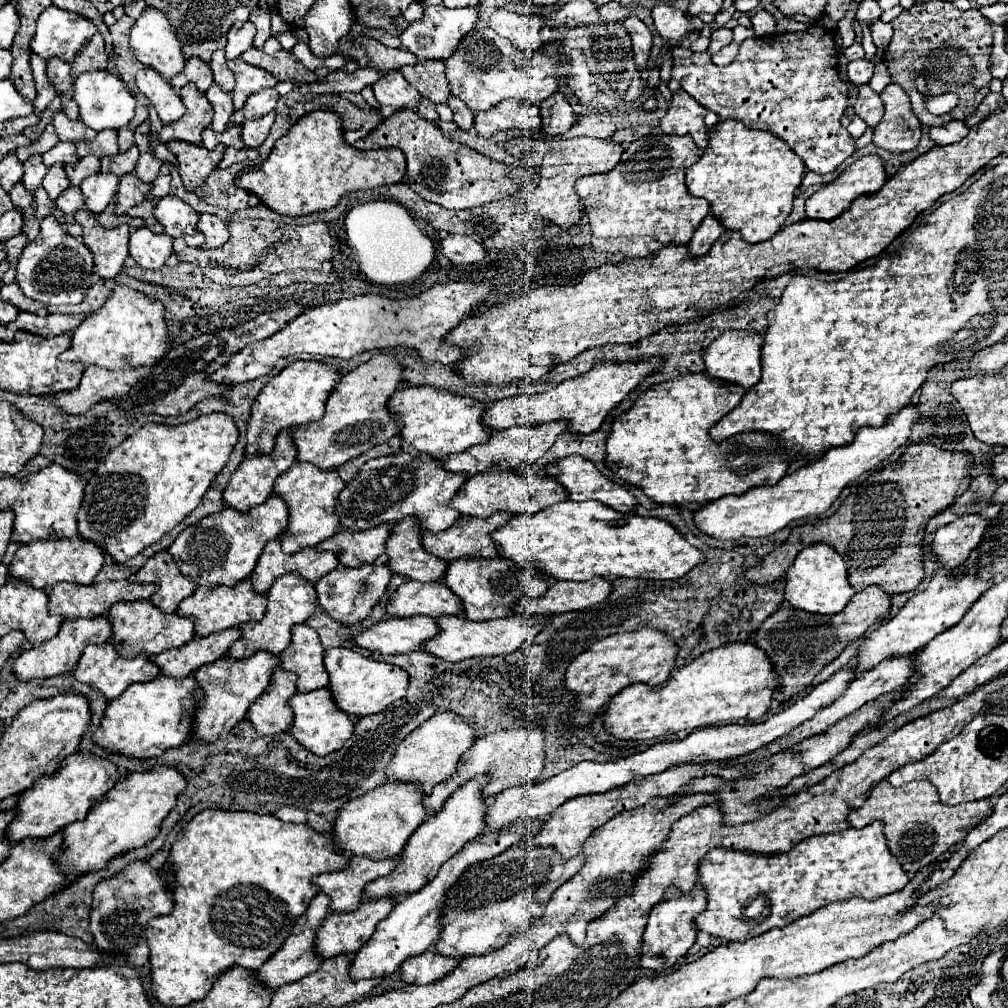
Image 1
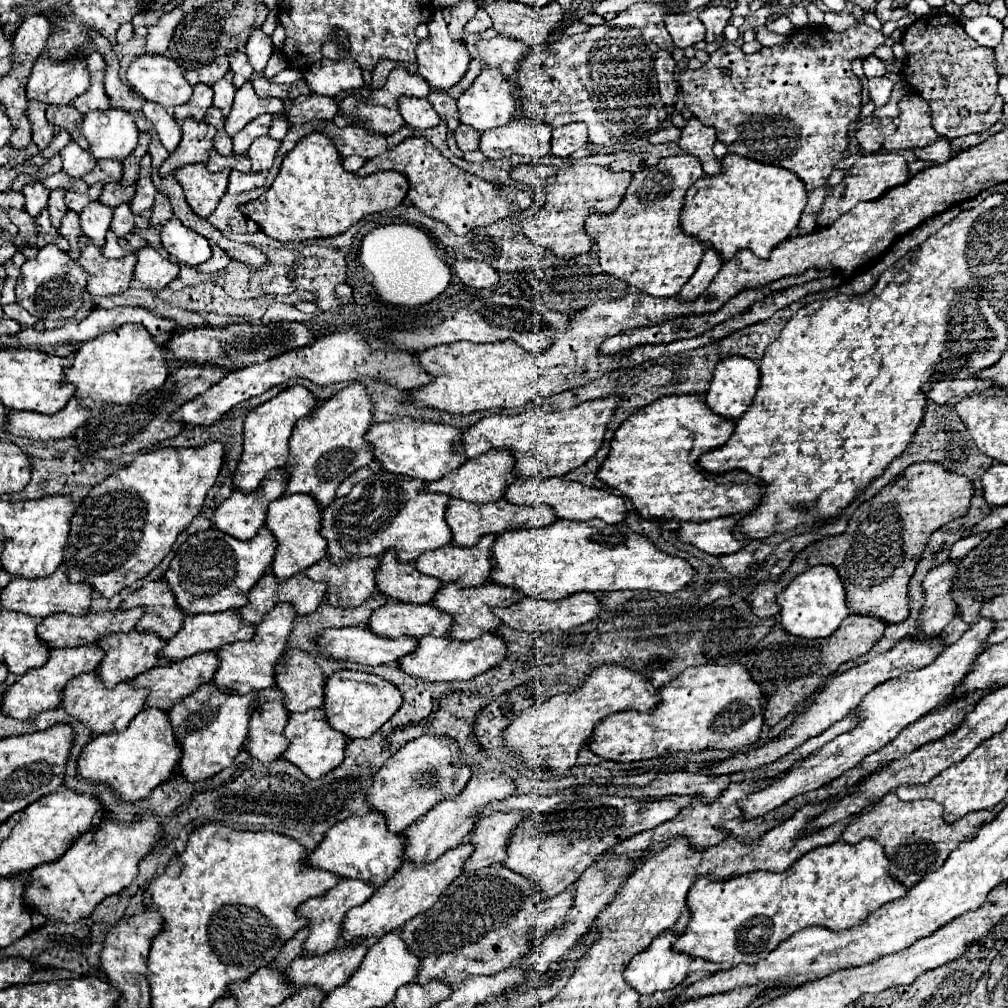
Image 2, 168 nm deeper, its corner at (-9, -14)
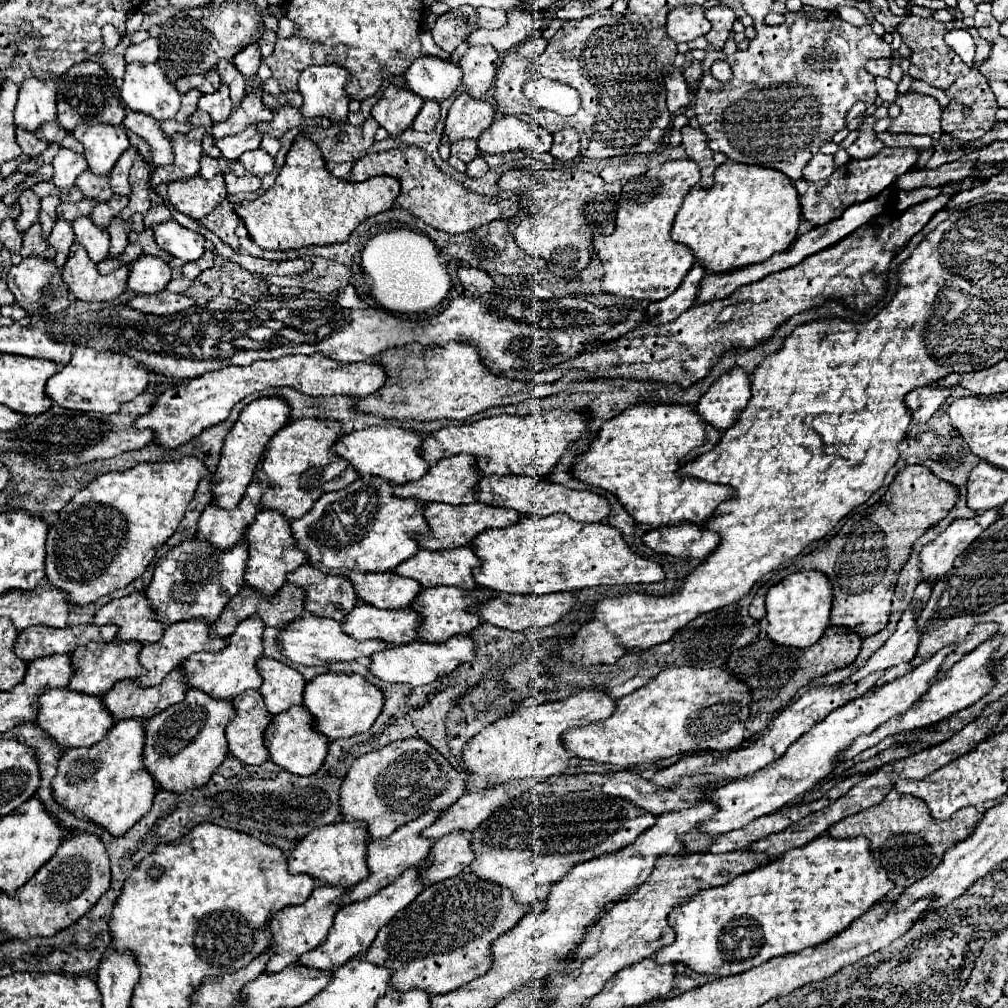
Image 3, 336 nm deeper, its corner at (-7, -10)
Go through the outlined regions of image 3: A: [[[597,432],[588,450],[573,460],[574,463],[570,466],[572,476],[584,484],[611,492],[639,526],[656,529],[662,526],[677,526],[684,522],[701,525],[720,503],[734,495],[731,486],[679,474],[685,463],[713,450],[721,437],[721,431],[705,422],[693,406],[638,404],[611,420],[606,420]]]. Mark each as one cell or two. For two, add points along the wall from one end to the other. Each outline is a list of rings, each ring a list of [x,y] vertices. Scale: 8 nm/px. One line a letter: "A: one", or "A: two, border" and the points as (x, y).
A: one

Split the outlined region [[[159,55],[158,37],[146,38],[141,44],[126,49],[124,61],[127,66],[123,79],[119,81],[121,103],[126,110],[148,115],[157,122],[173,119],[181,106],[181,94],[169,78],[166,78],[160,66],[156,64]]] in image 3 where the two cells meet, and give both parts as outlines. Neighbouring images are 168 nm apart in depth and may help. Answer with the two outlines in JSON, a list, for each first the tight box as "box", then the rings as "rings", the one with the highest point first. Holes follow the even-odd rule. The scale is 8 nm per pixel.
[{"box":[124,37,159,64],"rings":[[[158,37],[146,38],[141,44],[131,45],[126,49],[124,61],[126,64],[139,62],[142,64],[155,63],[159,55]]]},{"box":[119,62,181,122],"rings":[[[132,62],[127,64],[124,77],[119,81],[119,84],[121,103],[125,105],[126,110],[148,115],[157,122],[173,119],[179,112],[181,94],[156,63]]]}]

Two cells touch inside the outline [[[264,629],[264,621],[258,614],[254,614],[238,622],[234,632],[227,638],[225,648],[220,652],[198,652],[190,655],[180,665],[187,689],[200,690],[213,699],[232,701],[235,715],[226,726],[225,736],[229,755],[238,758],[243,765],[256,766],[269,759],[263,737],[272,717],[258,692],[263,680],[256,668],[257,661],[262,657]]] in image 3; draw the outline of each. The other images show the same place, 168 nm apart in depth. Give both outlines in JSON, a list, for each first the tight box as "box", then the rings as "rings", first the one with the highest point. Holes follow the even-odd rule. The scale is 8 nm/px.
[{"box":[180,614,264,701],"rings":[[[254,614],[238,622],[234,632],[227,638],[225,648],[220,652],[198,652],[186,658],[180,667],[184,671],[187,689],[200,690],[213,699],[229,701],[246,690],[258,690],[263,680],[256,663],[262,657],[264,629],[264,621],[258,614]]]},{"box":[225,690,272,765],"rings":[[[246,690],[232,700],[235,711],[234,718],[226,726],[225,736],[229,755],[238,758],[243,765],[260,765],[269,759],[265,743],[263,743],[264,730],[270,724],[272,717],[268,714],[264,700],[258,690]]]}]

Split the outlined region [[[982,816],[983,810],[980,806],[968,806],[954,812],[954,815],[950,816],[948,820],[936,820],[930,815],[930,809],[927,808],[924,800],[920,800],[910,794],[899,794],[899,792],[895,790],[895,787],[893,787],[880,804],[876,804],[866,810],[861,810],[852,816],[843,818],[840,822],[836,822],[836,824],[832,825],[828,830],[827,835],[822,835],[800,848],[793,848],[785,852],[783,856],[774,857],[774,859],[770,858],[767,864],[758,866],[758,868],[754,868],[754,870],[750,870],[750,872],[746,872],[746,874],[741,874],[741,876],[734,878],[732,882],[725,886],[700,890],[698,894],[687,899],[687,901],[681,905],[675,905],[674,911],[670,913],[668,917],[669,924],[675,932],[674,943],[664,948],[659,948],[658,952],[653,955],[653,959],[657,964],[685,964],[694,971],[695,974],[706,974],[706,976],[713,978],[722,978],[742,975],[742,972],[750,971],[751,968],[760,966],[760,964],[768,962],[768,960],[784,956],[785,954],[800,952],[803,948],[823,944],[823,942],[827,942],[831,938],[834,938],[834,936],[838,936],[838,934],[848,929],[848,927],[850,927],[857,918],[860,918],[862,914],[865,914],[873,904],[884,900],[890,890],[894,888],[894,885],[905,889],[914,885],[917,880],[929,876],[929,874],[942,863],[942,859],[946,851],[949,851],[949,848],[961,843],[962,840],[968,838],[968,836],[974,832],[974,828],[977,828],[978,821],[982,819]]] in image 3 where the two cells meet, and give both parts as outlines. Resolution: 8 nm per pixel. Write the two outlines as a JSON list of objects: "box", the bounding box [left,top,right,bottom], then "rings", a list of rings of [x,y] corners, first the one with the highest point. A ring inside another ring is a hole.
[{"box":[827,787,982,889],"rings":[[[893,787],[880,804],[836,822],[827,835],[837,839],[857,836],[868,839],[872,856],[886,869],[889,880],[895,886],[905,889],[914,885],[917,880],[929,876],[942,863],[949,848],[961,843],[974,832],[982,816],[980,806],[968,806],[954,812],[948,820],[936,820],[930,815],[930,809],[924,800],[910,794],[899,794]]]},{"box":[653,835,894,978],"rings":[[[822,835],[812,842],[801,846],[800,848],[793,848],[785,852],[783,856],[769,859],[767,864],[758,866],[746,874],[741,874],[732,880],[732,882],[725,886],[718,886],[717,888],[707,888],[700,890],[698,894],[687,899],[681,905],[675,905],[674,911],[669,914],[668,921],[670,926],[674,929],[675,939],[674,943],[664,948],[659,948],[658,952],[653,955],[653,959],[657,964],[676,965],[678,963],[685,964],[688,968],[694,971],[695,974],[706,974],[713,978],[722,978],[728,976],[742,975],[742,972],[750,971],[755,966],[768,962],[768,960],[784,956],[794,952],[800,952],[803,948],[815,947],[823,942],[827,942],[834,936],[838,936],[841,932],[848,929],[853,922],[860,918],[862,914],[872,907],[873,904],[884,900],[886,895],[894,888],[894,884],[889,880],[886,869],[882,868],[880,863],[874,859],[872,852],[869,849],[868,839],[863,836],[850,837],[844,839],[832,838],[830,835]]]}]

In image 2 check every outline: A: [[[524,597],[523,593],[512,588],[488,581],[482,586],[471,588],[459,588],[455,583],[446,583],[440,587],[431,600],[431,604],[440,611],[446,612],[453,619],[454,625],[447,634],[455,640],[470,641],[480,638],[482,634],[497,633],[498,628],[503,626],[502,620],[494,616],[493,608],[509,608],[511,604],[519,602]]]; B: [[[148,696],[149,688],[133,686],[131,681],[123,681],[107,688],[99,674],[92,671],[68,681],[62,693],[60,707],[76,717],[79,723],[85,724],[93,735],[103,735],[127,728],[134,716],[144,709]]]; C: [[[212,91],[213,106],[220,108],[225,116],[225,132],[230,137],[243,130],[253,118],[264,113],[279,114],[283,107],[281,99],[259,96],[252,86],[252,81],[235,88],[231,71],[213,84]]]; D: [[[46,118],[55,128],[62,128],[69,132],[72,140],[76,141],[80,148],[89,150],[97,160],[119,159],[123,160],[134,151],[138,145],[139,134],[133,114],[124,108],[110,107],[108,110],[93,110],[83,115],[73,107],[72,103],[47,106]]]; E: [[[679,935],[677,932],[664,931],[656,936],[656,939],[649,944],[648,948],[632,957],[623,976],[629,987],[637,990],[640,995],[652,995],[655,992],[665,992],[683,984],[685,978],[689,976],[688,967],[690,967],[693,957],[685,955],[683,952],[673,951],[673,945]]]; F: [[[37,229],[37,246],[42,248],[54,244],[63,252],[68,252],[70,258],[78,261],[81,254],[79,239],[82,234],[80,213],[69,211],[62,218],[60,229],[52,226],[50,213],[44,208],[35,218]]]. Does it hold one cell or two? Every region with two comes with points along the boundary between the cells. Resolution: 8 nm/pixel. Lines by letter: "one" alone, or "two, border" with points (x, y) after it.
A: one
B: one
C: two, border (237, 89), (234, 92), (233, 102), (227, 117)
D: two, border (83, 115), (80, 131), (87, 141), (89, 149)
E: one
F: two, border (59, 229), (59, 232), (68, 242), (67, 250)

